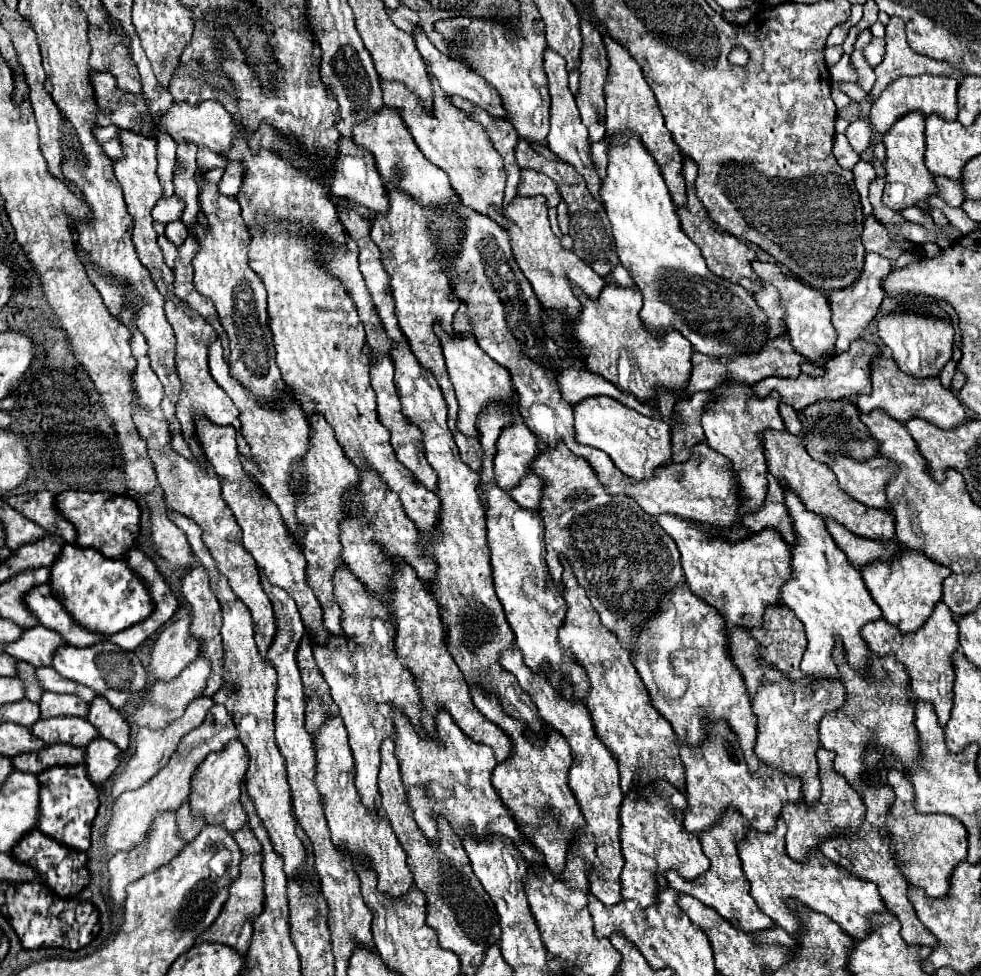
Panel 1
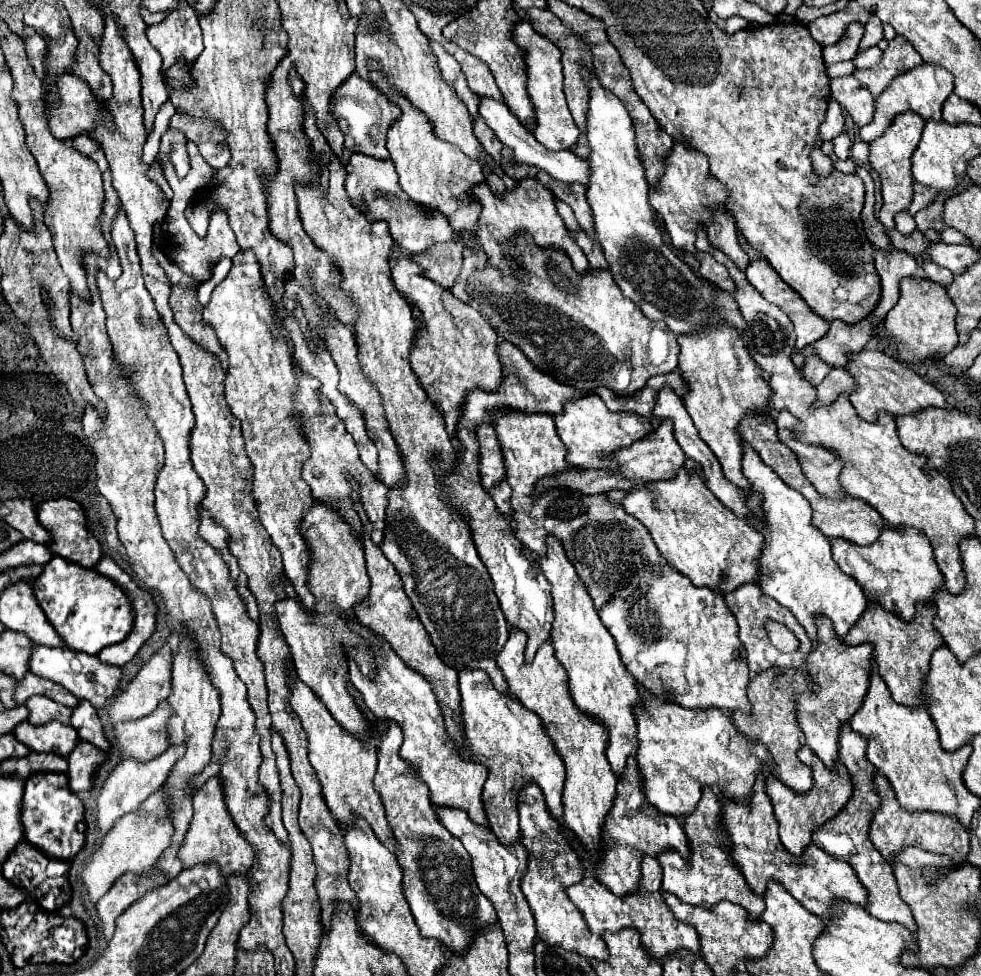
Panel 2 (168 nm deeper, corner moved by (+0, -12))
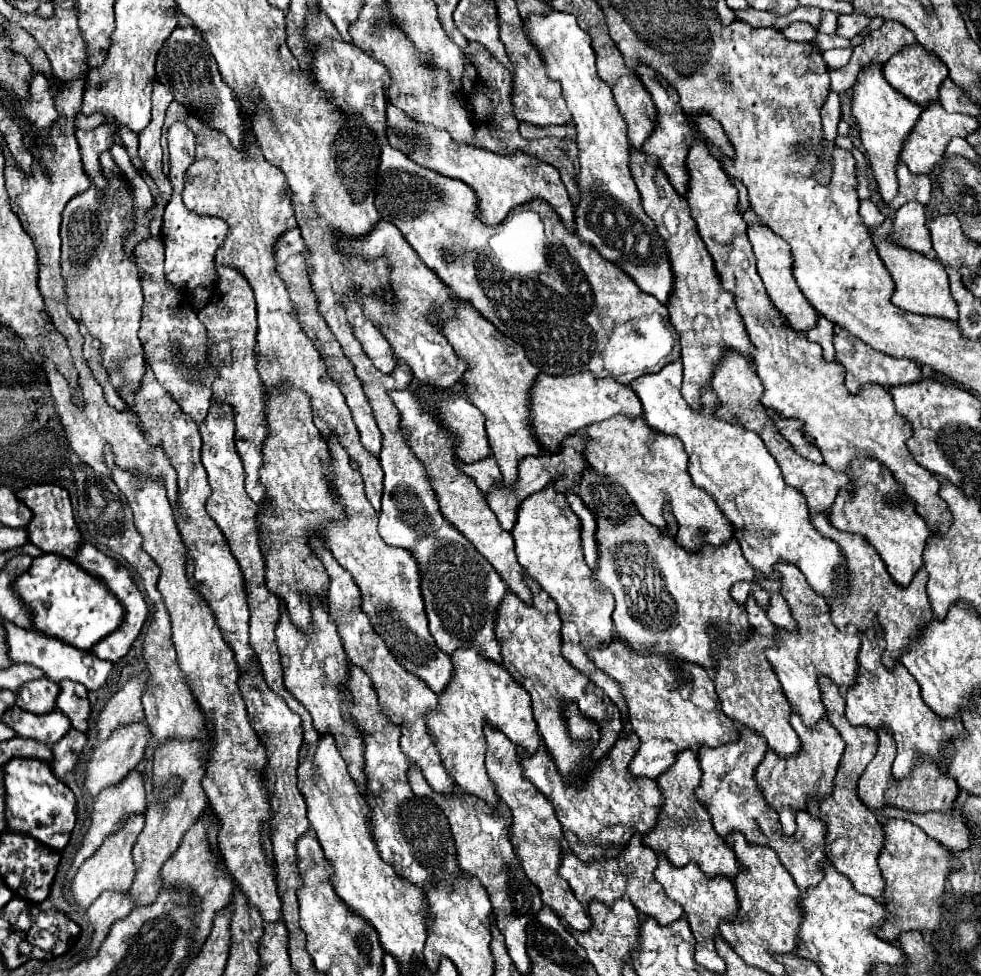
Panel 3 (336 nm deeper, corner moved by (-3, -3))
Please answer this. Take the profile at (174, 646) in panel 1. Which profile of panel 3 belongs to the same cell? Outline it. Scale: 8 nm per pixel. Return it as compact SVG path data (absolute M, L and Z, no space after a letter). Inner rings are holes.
M133 677L125 683L121 691L117 691L109 703L103 707L97 719L97 743L107 741L107 737L123 727L143 719L141 697L145 693L145 677Z

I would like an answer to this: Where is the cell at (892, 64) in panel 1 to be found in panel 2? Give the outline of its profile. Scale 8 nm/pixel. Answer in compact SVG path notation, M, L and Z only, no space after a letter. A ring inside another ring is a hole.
M896 36L894 40L890 40L888 48L884 50L882 62L876 68L870 70L856 70L854 76L862 82L862 86L866 86L872 96L876 98L880 92L884 92L884 88L900 74L916 68L918 64L922 64L922 58L916 54L916 50L912 48L912 44L904 38L904 36Z

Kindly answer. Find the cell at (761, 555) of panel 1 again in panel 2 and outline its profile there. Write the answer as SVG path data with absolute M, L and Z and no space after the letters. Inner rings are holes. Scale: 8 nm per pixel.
M680 468L678 476L672 480L652 482L628 492L622 504L648 528L662 558L680 574L690 578L694 586L708 586L726 596L744 586L744 582L760 584L764 534L722 506L698 474L688 474Z

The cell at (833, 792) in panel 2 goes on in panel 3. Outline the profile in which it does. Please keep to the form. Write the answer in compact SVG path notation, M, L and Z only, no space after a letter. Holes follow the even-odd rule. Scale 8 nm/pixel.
M793 712L790 724L801 739L801 751L797 755L785 759L769 749L763 757L763 761L755 769L755 781L757 781L759 789L763 791L767 805L771 805L771 809L775 809L781 815L779 823L781 823L785 835L795 833L795 811L805 809L809 797L831 793L833 777L837 773L837 767L839 767L839 761L841 761L841 755L845 749L845 741L825 719L819 725L815 725L815 729L807 729L803 725L803 721L799 721L799 713Z

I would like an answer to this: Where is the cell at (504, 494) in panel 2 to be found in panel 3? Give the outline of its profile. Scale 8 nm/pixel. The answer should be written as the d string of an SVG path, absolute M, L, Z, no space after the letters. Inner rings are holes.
M491 455L485 457L483 461L477 461L477 463L457 461L457 467L459 467L465 475L469 475L483 493L489 493L489 489L491 489L495 483L501 483L499 465L497 465L497 461L495 461Z

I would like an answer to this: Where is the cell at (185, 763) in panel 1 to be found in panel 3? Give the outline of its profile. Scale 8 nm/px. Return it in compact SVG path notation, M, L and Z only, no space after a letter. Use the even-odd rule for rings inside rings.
M133 815L119 833L113 833L111 837L107 837L107 841L103 841L103 845L97 849L97 853L93 857L89 857L77 871L73 883L71 883L71 891L73 891L73 899L81 909L87 909L103 891L117 891L117 893L125 893L131 887L131 881L135 877L135 867L133 867L133 857L131 857L131 849L137 841L137 835L143 829L143 815Z

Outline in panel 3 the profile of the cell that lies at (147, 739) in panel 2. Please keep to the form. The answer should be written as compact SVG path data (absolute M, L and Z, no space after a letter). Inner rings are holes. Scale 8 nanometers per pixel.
M135 723L135 725L127 725L127 727L117 729L105 743L95 747L87 765L85 765L85 781L83 783L89 789L89 793L93 797L97 797L103 789L119 785L137 767L137 763L143 759L143 749L145 749L147 739L149 739L147 725Z

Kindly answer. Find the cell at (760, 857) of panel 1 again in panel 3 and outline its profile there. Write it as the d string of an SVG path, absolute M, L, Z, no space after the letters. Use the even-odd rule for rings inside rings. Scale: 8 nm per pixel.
M739 725L739 741L733 741L731 745L721 745L717 749L697 751L703 777L695 795L699 803L705 805L705 809L709 811L713 827L723 839L729 839L731 831L741 831L749 843L771 847L777 853L779 861L795 879L797 887L805 891L809 887L815 887L823 879L823 871L819 863L827 857L825 825L817 817L811 817L809 811L797 811L795 835L789 837L781 831L777 813L765 803L763 793L757 781L753 779L753 757L765 757L765 753L767 753L767 743L763 741L763 737L757 735L753 729Z

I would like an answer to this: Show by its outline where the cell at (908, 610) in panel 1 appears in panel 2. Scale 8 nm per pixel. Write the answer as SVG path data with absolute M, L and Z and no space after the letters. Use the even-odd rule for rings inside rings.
M884 528L880 538L870 546L856 546L840 538L830 540L830 544L834 560L848 576L852 576L862 586L866 598L870 602L876 602L884 610L890 610L892 614L900 616L904 622L914 620L916 606L920 602L932 604L936 592L944 584L944 574L940 572L934 560L930 540L914 528L906 530Z

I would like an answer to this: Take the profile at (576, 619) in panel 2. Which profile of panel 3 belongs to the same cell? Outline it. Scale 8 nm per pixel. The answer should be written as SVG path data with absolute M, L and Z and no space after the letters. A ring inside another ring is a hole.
M549 483L543 491L529 495L517 509L513 539L515 539L517 561L523 565L523 569L527 569L531 577L535 577L535 581L543 587L543 591L547 591L549 597L555 599L557 603L559 617L563 621L561 627L563 657L613 699L613 703L621 709L623 715L623 733L629 733L631 729L627 723L627 705L619 693L619 685L611 677L601 673L585 653L593 645L607 645L607 641L611 641L613 597L601 589L591 569L585 565L581 549L581 525L571 507L567 505L565 493L555 491L553 483Z

